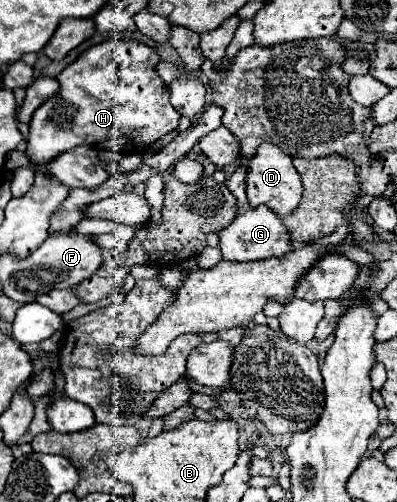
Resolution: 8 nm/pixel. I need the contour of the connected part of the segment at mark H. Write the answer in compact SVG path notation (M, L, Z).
M107 40L89 50L85 50L75 62L71 62L59 76L61 90L57 96L49 98L31 118L29 138L27 138L27 156L31 160L31 168L35 172L45 172L45 164L55 160L61 152L67 152L75 146L93 146L93 148L109 148L111 152L121 150L137 150L125 154L141 154L153 142L173 132L179 124L179 114L169 104L169 88L157 76L155 66L159 56L153 48L135 42L135 40Z

